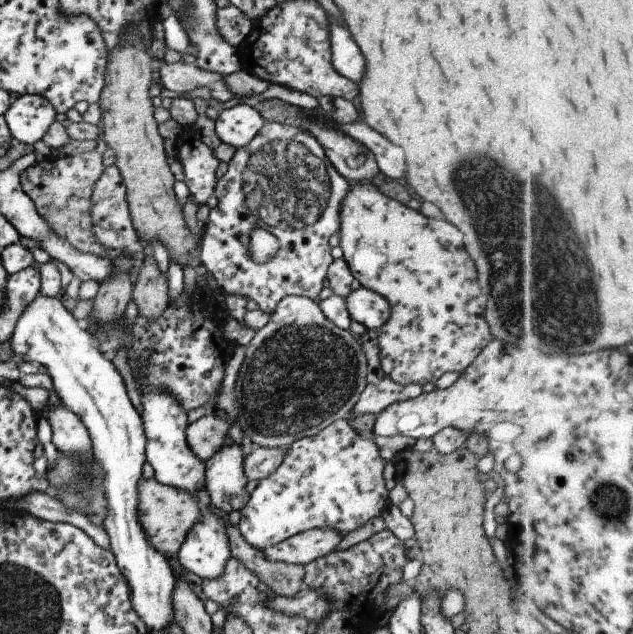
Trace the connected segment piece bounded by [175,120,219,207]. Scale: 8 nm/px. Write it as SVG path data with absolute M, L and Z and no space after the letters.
M191 120L183 124L183 131L175 140L175 149L175 159L181 164L182 181L188 188L189 200L199 207L213 196L213 189L217 182L215 170L219 160L212 150L201 142Z

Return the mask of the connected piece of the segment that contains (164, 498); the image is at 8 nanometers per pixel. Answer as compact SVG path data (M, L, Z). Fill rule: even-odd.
M139 478L137 480L137 522L145 534L147 542L160 553L175 554L191 530L193 522L199 520L199 505L196 496L191 496L183 490L172 486L162 485L153 478Z

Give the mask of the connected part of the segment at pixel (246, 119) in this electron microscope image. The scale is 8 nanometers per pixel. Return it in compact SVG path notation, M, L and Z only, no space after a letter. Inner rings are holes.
M235 104L223 109L213 121L220 142L230 144L235 149L249 144L263 123L259 112L247 104Z

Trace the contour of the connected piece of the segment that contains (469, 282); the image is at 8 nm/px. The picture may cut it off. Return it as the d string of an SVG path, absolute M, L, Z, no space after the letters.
M351 183L347 194L343 196L341 204L339 204L339 248L342 250L342 259L347 263L351 276L354 276L355 280L360 284L361 287L368 288L373 292L382 296L383 299L387 300L389 304L389 318L387 322L379 329L378 348L379 348L379 364L383 374L387 378L391 378L393 382L400 385L406 385L415 383L418 385L427 384L427 382L435 383L435 380L445 374L445 372L459 372L462 373L475 358L477 354L483 350L486 344L489 344L493 340L491 332L489 332L489 326L485 322L485 298L479 290L479 284L477 284L477 270L473 260L471 260L468 254L465 254L463 250L464 246L461 244L461 232L451 226L449 222L445 220L437 220L437 218L425 218L423 214L415 212L415 209L404 206L403 203L397 202L381 194L377 187L369 183Z

